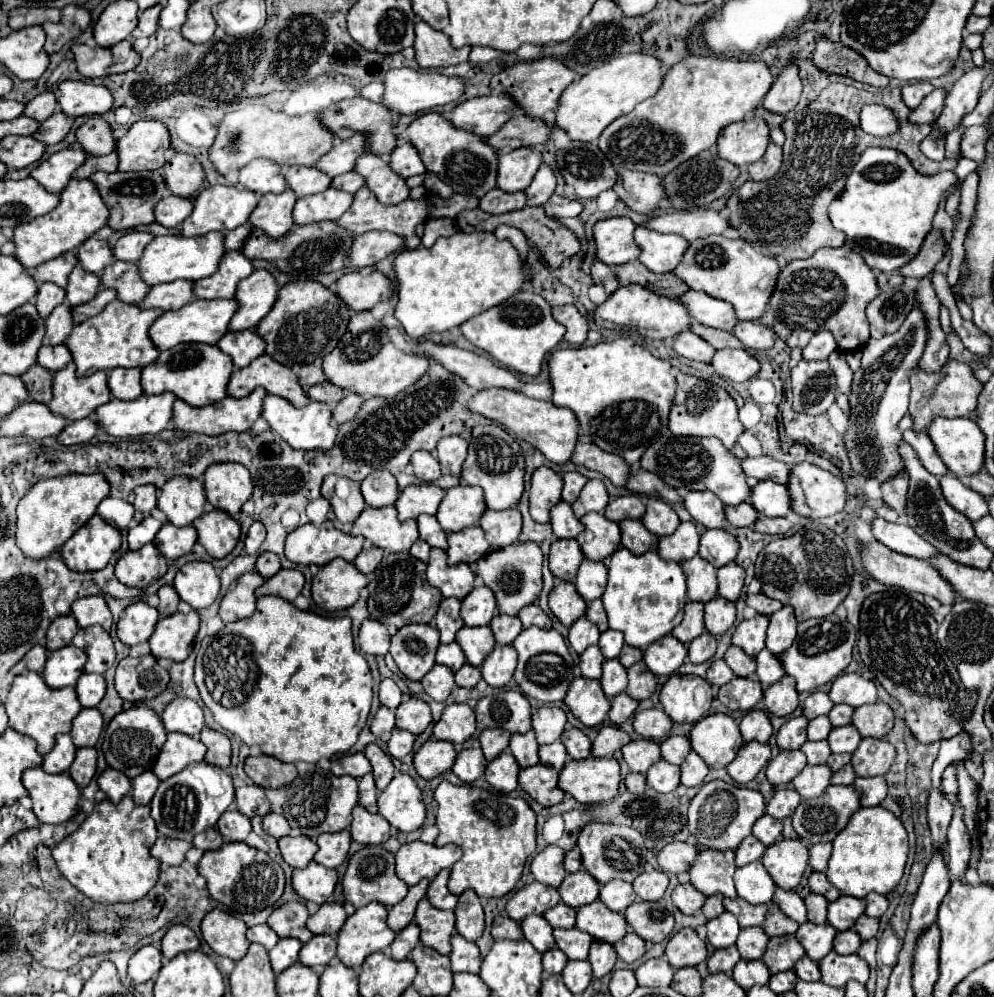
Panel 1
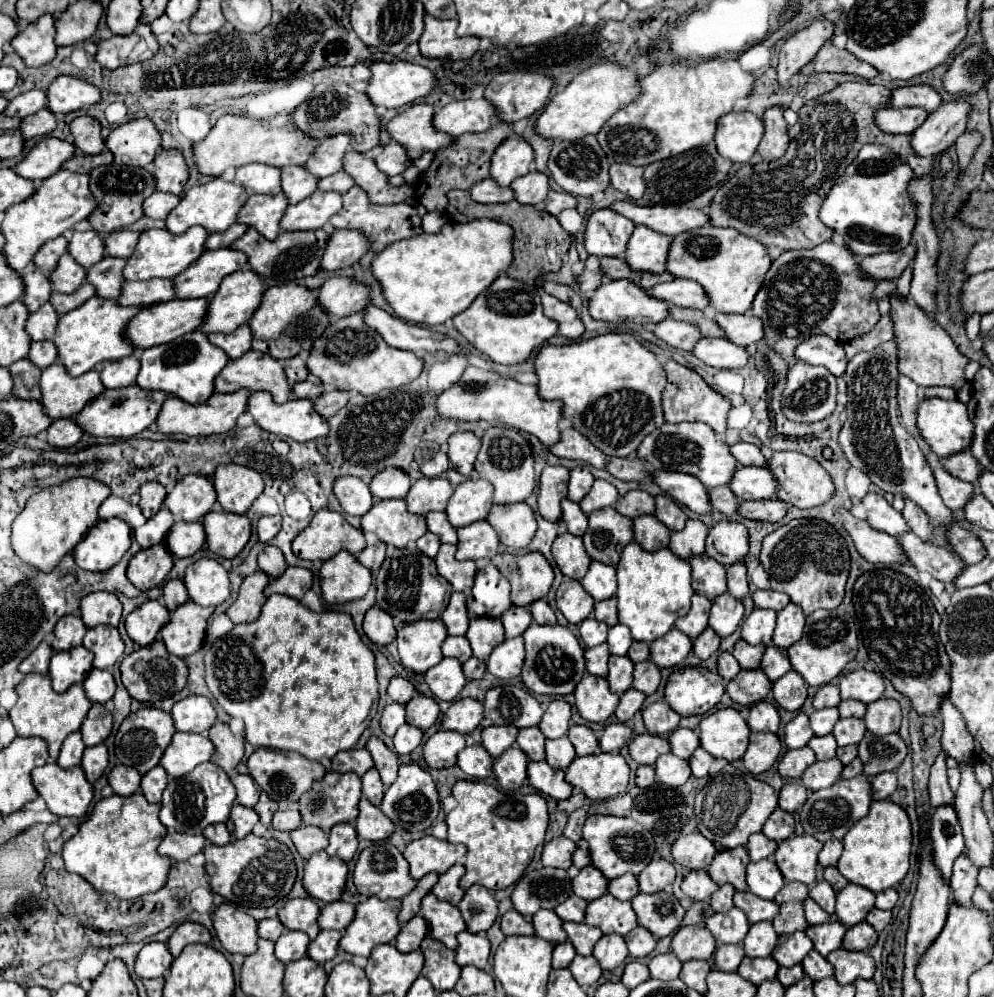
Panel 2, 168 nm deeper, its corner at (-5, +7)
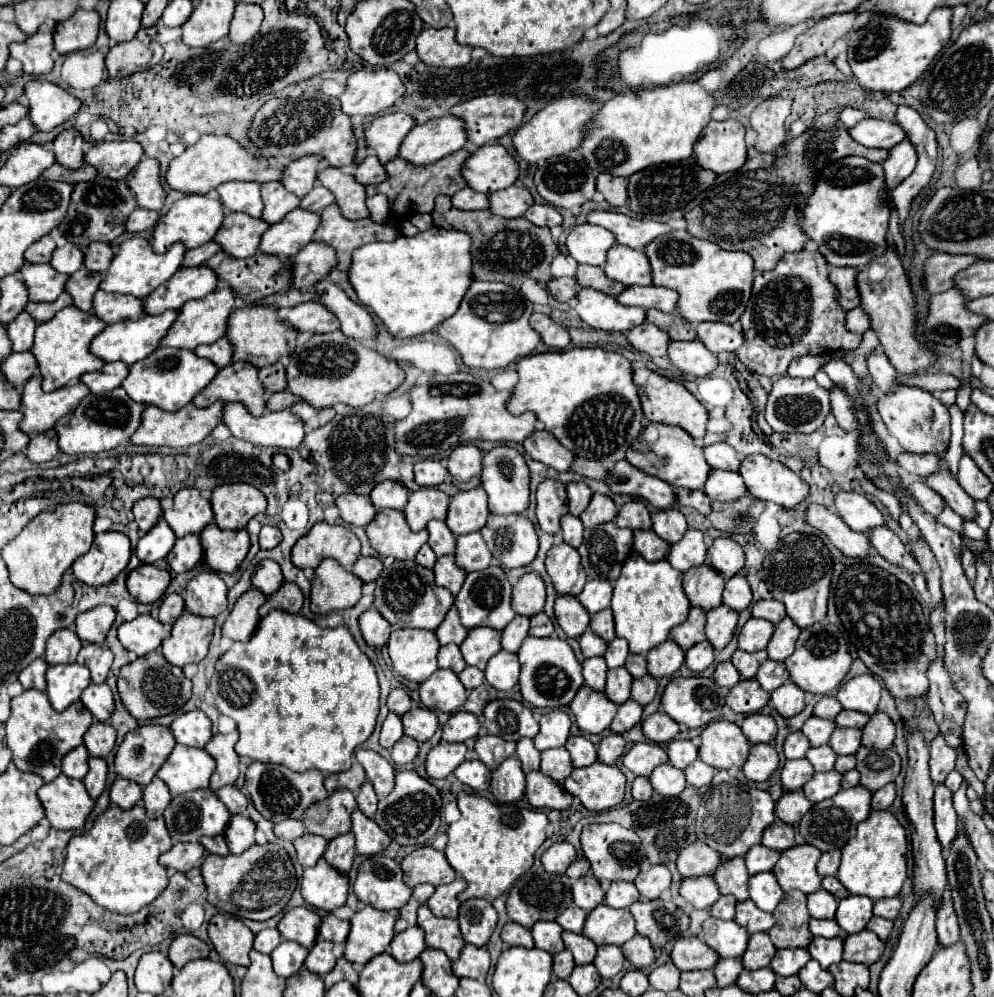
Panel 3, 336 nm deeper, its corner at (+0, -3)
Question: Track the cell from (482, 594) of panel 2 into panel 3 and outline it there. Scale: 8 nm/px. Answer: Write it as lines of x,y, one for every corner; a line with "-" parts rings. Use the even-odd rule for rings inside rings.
492,564
478,572
470,572
454,602
458,608
458,614
460,614
462,626
466,626
466,628
488,626
494,630
502,630
516,616
510,606
510,592
512,592
512,584
508,582
506,574
502,572
502,568
498,564

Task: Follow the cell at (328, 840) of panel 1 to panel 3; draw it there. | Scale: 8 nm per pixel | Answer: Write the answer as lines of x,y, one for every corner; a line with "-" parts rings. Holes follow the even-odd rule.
342,834
334,840
328,842
328,848
324,852
326,862
330,862
330,866
334,866
340,872
348,872
352,868
356,850
354,850
354,834

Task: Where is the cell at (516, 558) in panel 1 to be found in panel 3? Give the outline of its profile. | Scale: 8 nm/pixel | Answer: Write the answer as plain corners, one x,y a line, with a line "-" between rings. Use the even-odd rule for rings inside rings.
526,572
512,588
512,608
520,616
534,616
542,612
546,600
546,586
538,572

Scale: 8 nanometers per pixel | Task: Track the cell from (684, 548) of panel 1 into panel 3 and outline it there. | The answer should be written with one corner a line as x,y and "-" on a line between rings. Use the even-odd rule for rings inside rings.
688,528
684,538
676,544
672,544
670,548
670,556
668,556
668,562
680,570
680,572
686,572
688,568
694,568
694,566
700,566
706,558
706,544
704,544
704,536
700,530
694,530
694,528

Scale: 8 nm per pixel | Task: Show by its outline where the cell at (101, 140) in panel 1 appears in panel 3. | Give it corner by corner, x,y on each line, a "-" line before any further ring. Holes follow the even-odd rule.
76,128
64,130
54,140
54,156
66,168
82,168
84,166
84,138

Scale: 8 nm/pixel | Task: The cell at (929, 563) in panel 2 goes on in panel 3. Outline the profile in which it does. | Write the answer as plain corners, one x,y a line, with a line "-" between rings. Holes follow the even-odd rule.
880,526
880,528
870,530
870,540
872,540
872,546
876,548
876,552
880,556
884,556
890,564
900,566
910,574
922,574
922,568
918,566
912,552
906,550
904,542
890,528

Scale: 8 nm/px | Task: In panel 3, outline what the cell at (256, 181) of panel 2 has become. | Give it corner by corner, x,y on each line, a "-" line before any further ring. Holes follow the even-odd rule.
226,182
218,186
216,192
220,194
220,200
226,210
244,212
258,218
264,210
260,188
262,184
258,182

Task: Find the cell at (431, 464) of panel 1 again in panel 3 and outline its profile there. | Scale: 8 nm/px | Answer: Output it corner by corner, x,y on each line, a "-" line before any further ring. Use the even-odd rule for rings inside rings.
422,460
422,462
414,464
414,476
420,486
430,488
430,486
442,484
448,476
448,470
436,460

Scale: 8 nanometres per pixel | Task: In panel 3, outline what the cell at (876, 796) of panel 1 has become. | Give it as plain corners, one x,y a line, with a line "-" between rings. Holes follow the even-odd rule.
886,784
886,786
882,786
880,790
876,790
872,794
872,808
874,810
886,810
894,802
894,798
896,798
896,786

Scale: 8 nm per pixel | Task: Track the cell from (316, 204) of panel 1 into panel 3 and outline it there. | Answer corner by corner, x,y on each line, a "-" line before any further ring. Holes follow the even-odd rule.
296,208
280,222
272,224
262,236
260,252
276,256
296,256
308,242
312,242
314,232
320,224
320,214

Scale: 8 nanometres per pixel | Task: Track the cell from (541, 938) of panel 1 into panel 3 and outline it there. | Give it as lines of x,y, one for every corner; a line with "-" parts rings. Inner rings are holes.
536,922
536,926
532,926
534,946
542,948
550,954
556,954
556,952
564,950
560,934
562,934
562,928
556,922

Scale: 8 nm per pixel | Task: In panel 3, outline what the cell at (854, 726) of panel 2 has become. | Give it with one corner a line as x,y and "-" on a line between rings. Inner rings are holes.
836,728
830,736
830,746
836,754
856,754
860,748
862,732
858,728

